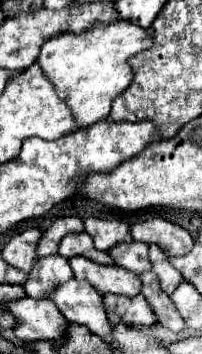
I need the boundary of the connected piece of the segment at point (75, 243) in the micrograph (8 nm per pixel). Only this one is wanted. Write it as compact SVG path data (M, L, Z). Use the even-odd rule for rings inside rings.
M81 232L81 234L67 234L63 240L61 240L61 246L59 246L59 254L65 256L65 258L73 258L73 256L85 256L97 264L105 264L105 266L111 266L115 264L113 258L109 258L107 252L97 252L95 246L93 246L93 238L89 238L89 234Z

